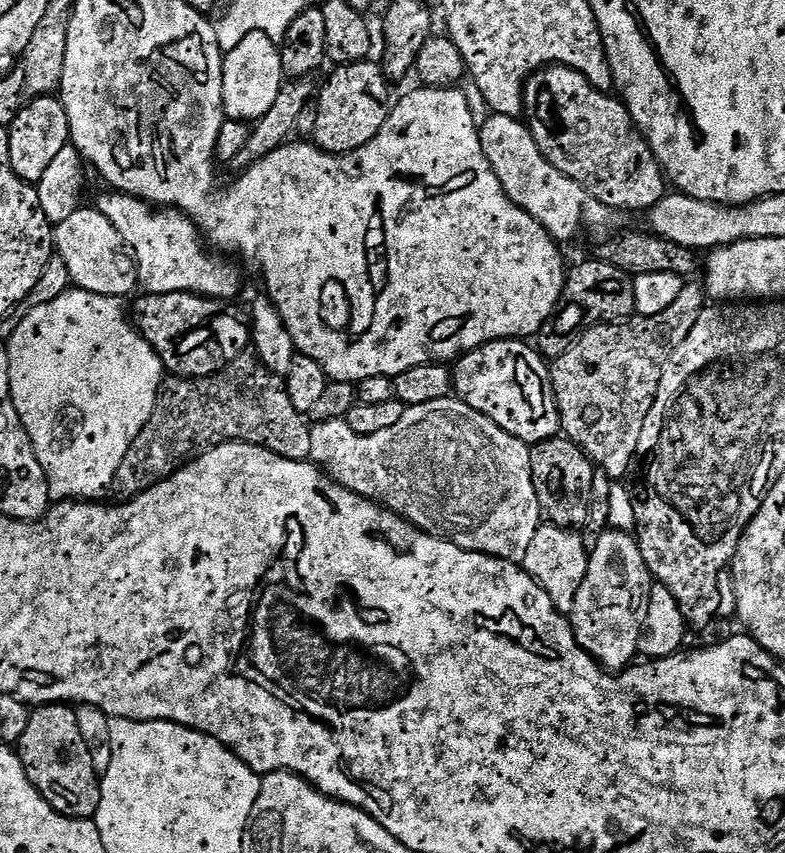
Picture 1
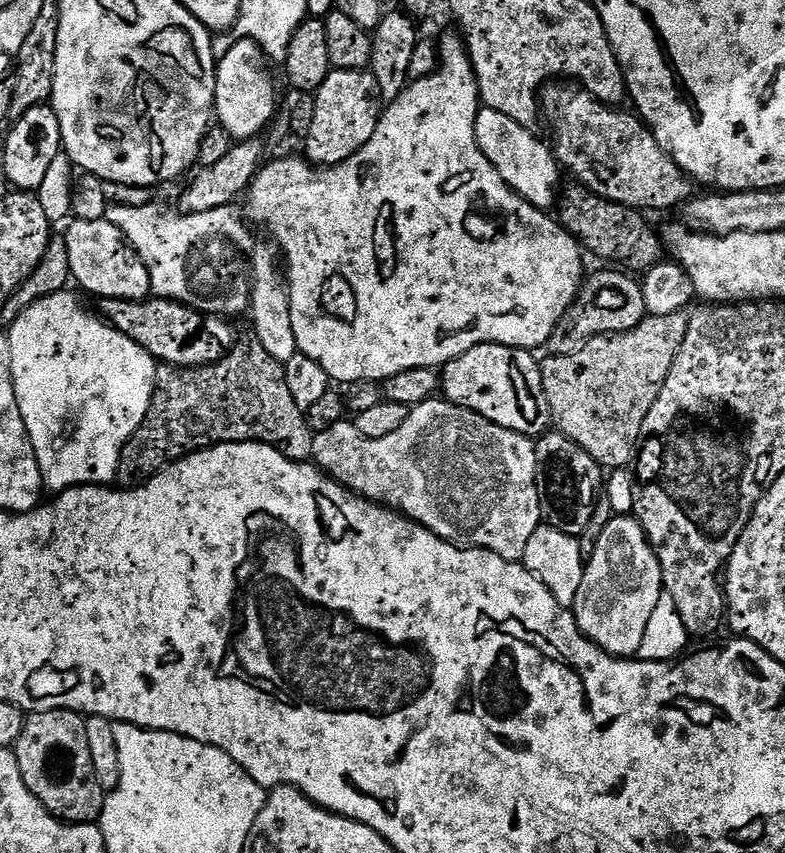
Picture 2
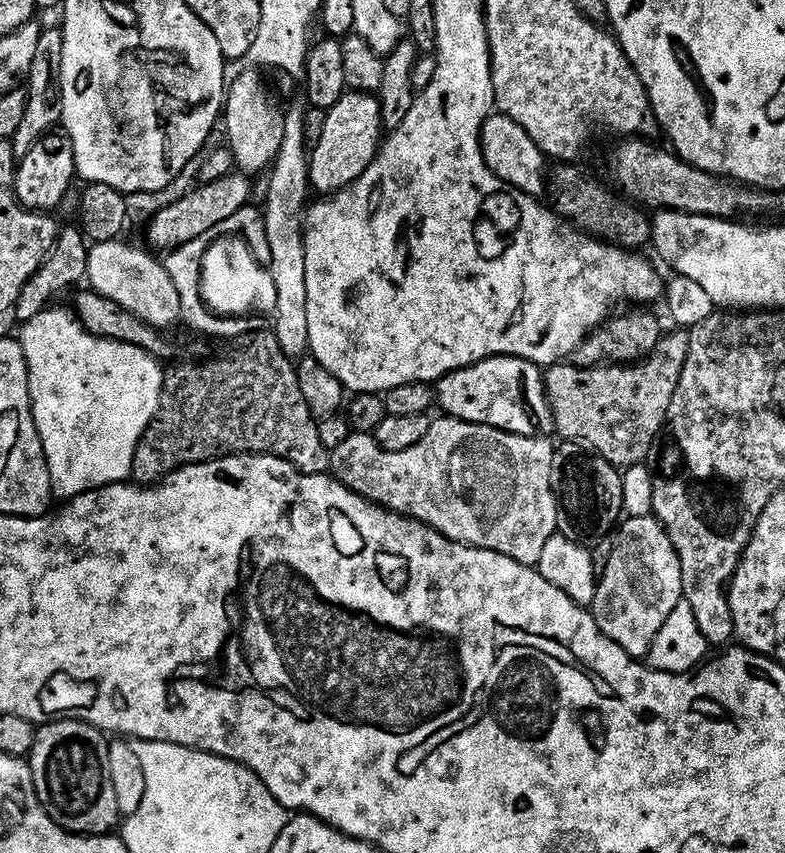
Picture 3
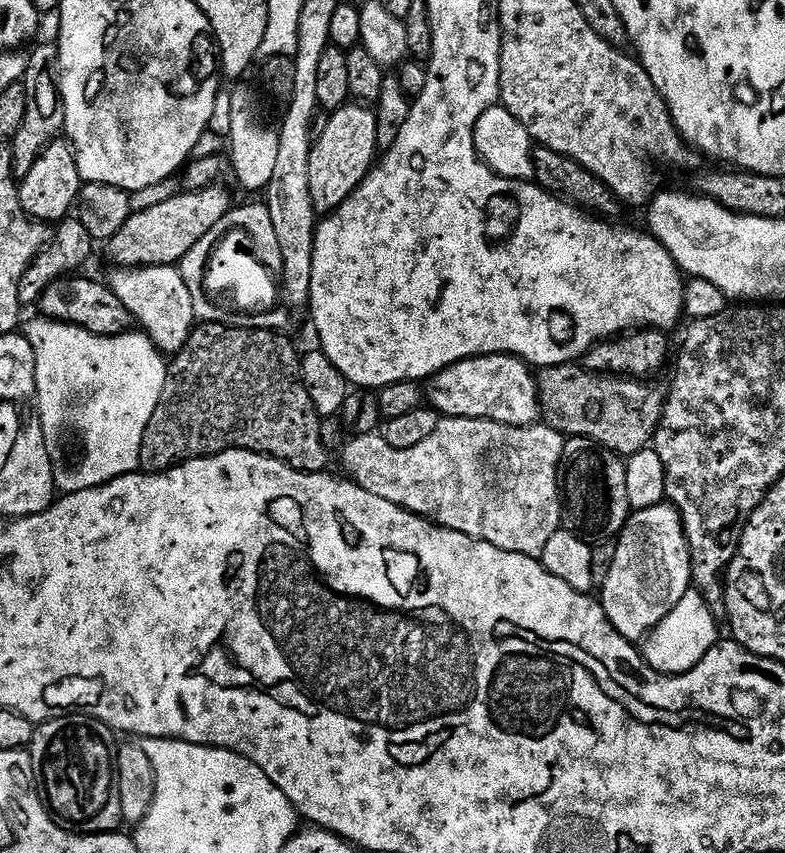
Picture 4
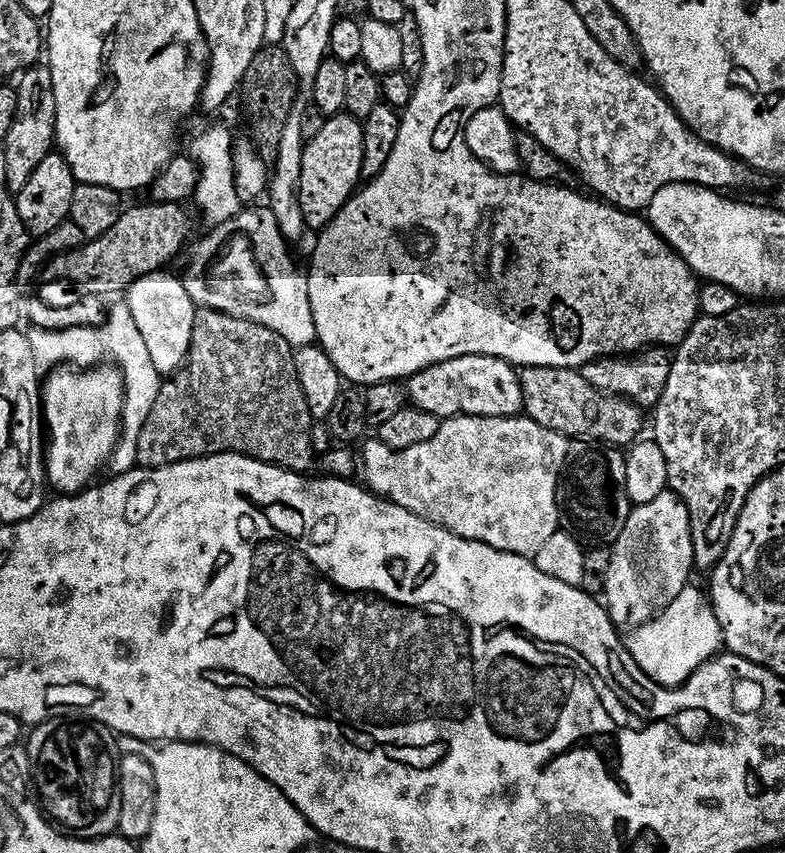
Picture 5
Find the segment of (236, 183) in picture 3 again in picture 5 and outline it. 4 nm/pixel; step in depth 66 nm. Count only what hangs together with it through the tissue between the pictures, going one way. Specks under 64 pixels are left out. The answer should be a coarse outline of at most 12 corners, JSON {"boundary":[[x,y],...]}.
{"boundary":[[178,204],[125,207],[53,256],[56,280],[108,298],[167,269],[188,240]]}

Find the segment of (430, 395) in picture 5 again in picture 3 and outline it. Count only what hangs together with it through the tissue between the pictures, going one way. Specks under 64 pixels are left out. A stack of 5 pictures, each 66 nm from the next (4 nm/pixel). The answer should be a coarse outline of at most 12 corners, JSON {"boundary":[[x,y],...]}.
{"boundary":[[492,356],[434,384],[445,417],[548,438],[541,365]]}

